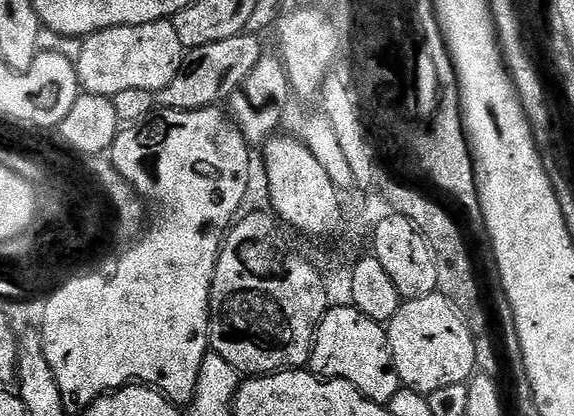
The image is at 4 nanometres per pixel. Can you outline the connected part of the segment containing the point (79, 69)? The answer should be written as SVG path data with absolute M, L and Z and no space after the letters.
M171 19L146 22L142 26L114 26L101 32L94 32L83 41L80 57L75 57L76 73L84 92L99 96L113 96L121 90L150 90L157 92L165 88L180 72L186 49L174 30Z

